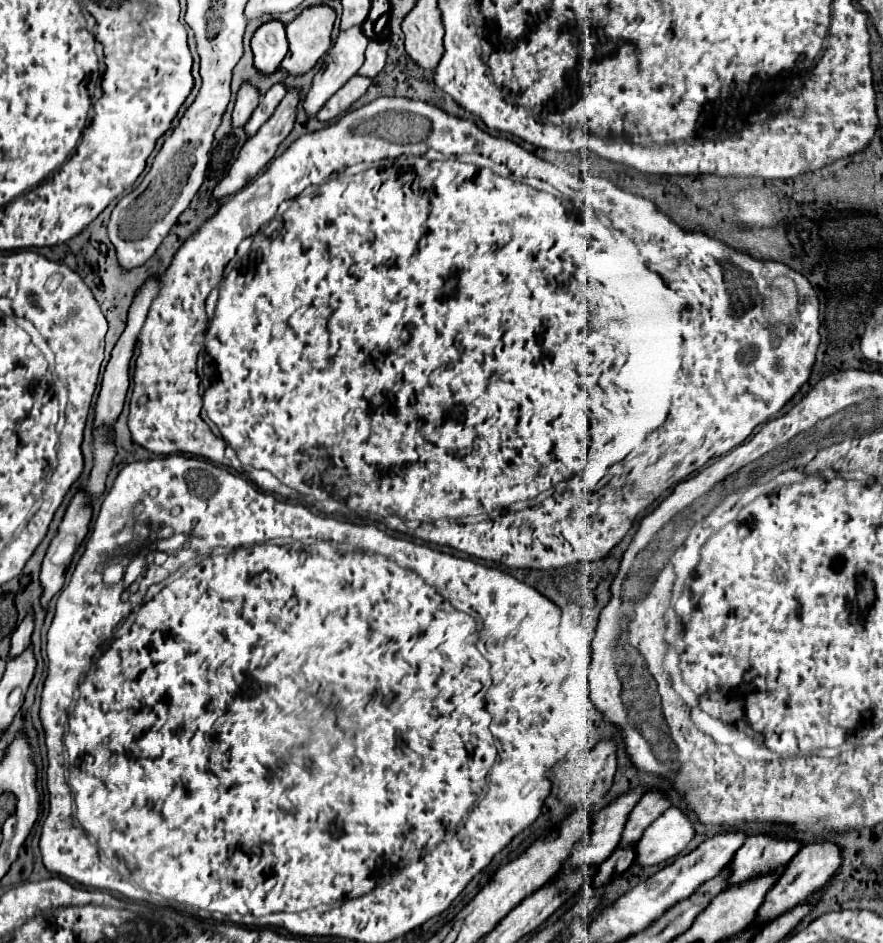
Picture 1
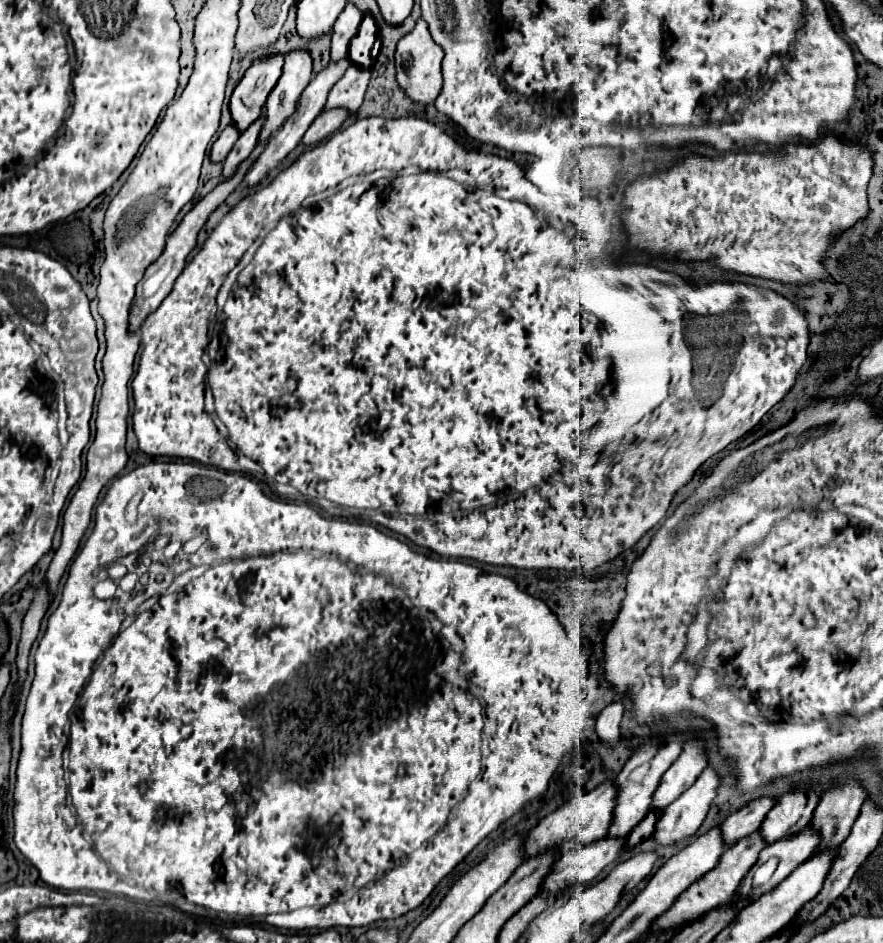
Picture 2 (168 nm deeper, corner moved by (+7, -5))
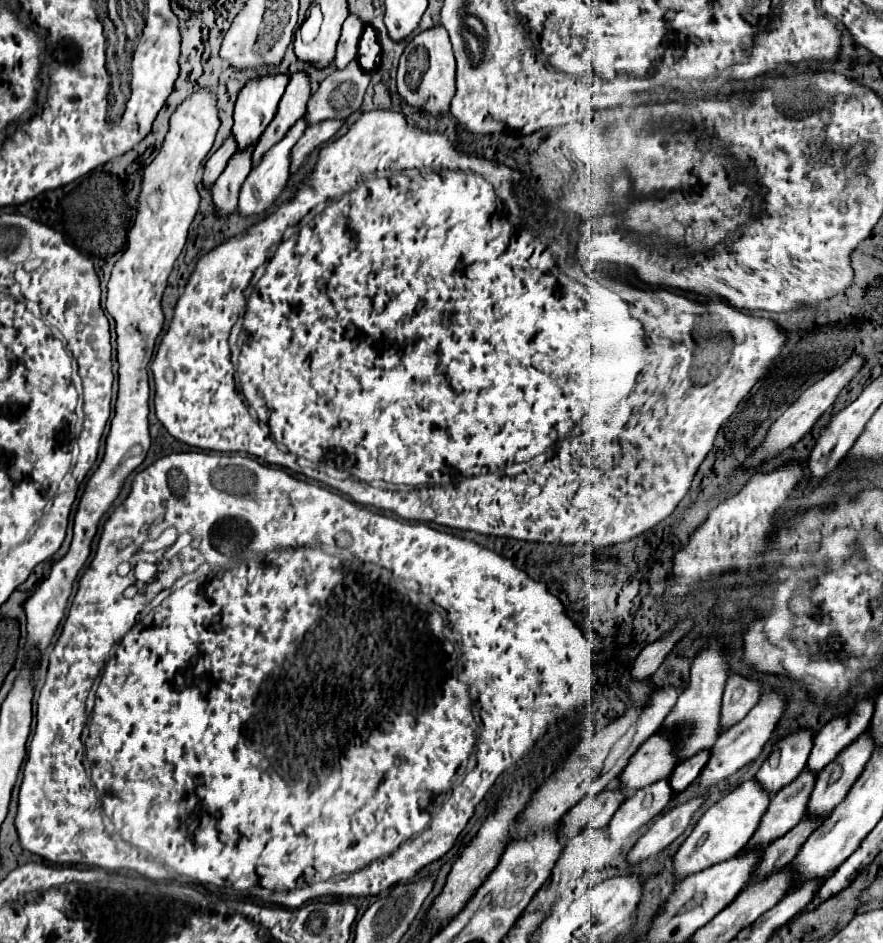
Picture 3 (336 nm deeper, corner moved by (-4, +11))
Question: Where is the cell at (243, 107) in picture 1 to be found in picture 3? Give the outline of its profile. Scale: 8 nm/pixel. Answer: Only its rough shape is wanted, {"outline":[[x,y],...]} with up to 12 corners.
{"outline":[[229,136],[207,160],[203,184],[211,188],[235,154],[237,142]]}

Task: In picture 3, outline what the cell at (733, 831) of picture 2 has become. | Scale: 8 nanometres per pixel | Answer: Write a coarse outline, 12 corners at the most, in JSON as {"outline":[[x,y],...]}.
{"outline":[[815,730],[781,738],[757,772],[773,794],[807,764]]}

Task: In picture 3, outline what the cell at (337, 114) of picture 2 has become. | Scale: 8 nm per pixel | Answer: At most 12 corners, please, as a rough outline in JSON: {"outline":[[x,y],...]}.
{"outline":[[343,122],[309,126],[291,152],[291,168],[301,170],[309,154],[329,142]]}

